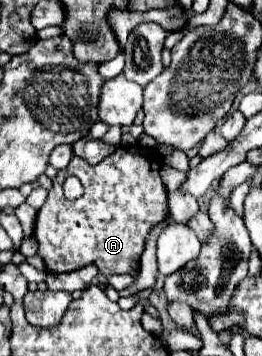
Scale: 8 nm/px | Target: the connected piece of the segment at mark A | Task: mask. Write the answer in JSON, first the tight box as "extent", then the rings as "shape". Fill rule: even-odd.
{"extent":[33,146,167,276],"shape":[[[117,146],[113,154],[109,154],[95,166],[87,164],[81,156],[73,156],[69,166],[65,170],[59,170],[47,194],[45,204],[37,212],[37,224],[33,236],[39,244],[37,254],[43,258],[47,270],[53,274],[61,274],[61,272],[73,272],[87,264],[93,264],[105,276],[135,274],[139,270],[139,258],[145,246],[147,232],[155,222],[163,218],[167,210],[167,190],[163,186],[159,170],[161,170],[159,154],[143,146]],[[69,174],[77,176],[85,188],[83,196],[77,200],[69,200],[63,194],[63,182]]]}

